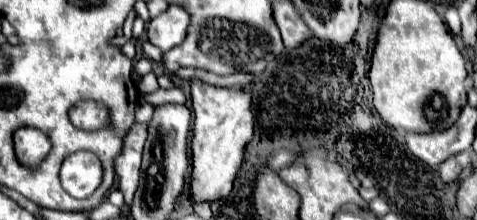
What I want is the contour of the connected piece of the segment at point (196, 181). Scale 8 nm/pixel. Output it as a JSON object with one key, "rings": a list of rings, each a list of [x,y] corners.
{"rings":[[[191,80],[193,107],[192,175],[190,175],[190,201],[212,203],[232,191],[232,181],[242,163],[244,147],[252,139],[254,115],[250,111],[250,93],[238,89],[224,89]]]}

